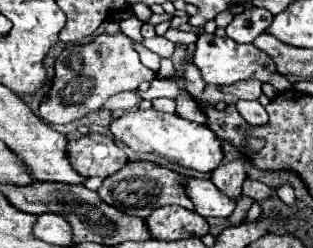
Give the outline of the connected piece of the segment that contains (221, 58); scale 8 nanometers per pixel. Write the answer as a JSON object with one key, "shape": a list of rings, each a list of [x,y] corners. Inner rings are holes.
{"shape":[[[201,33],[197,39],[197,49],[193,55],[193,63],[199,67],[203,79],[211,85],[233,85],[243,79],[259,79],[261,83],[271,83],[277,91],[287,91],[291,83],[277,71],[275,63],[267,53],[257,49],[255,45],[239,45],[229,37],[217,37],[209,33]]]}

